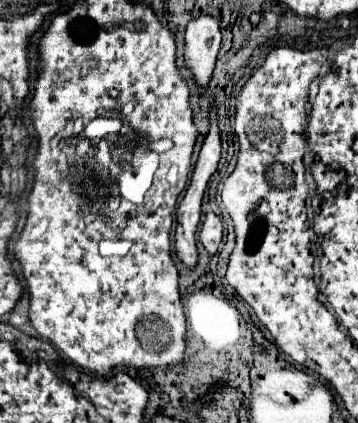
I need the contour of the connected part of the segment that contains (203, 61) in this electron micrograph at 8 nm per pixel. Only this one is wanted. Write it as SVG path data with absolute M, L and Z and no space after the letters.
M199 15L189 21L185 31L185 63L199 85L207 85L221 45L221 25L211 15Z

